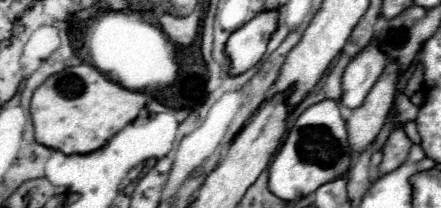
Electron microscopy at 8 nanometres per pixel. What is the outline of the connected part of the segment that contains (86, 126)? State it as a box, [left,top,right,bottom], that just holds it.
[30,64,148,154]

